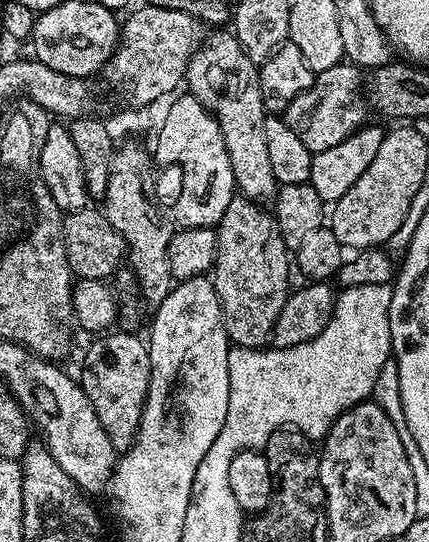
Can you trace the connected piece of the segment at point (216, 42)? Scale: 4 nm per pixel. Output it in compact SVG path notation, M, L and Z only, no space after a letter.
M212 31L209 33L212 34L209 37L207 34L192 52L186 78L187 92L191 96L197 97L216 116L216 122L226 143L226 155L230 155L230 163L239 194L250 198L252 201L271 202L275 198L278 186L274 179L274 170L270 167L270 155L266 148L266 127L264 126L266 110L262 103L262 91L260 90L260 70L248 58L246 51L242 51L235 32Z

